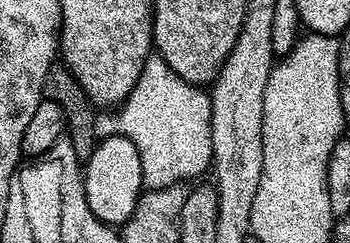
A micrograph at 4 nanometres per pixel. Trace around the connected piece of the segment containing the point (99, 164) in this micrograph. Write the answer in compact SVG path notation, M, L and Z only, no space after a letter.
M111 133L94 146L92 155L85 161L83 178L88 208L104 223L117 227L135 214L137 200L143 191L142 165L135 145L125 135Z

